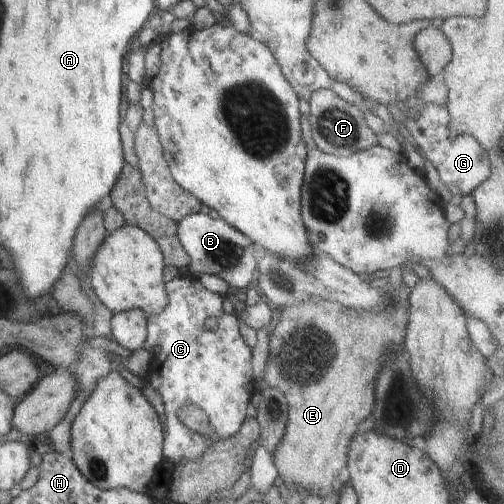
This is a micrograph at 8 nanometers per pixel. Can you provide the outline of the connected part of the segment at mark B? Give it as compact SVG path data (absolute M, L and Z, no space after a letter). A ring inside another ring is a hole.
M204 213L190 214L178 221L178 240L190 256L190 275L196 279L200 274L214 275L236 291L240 288L246 290L255 278L258 261L256 246L222 218L212 218Z

